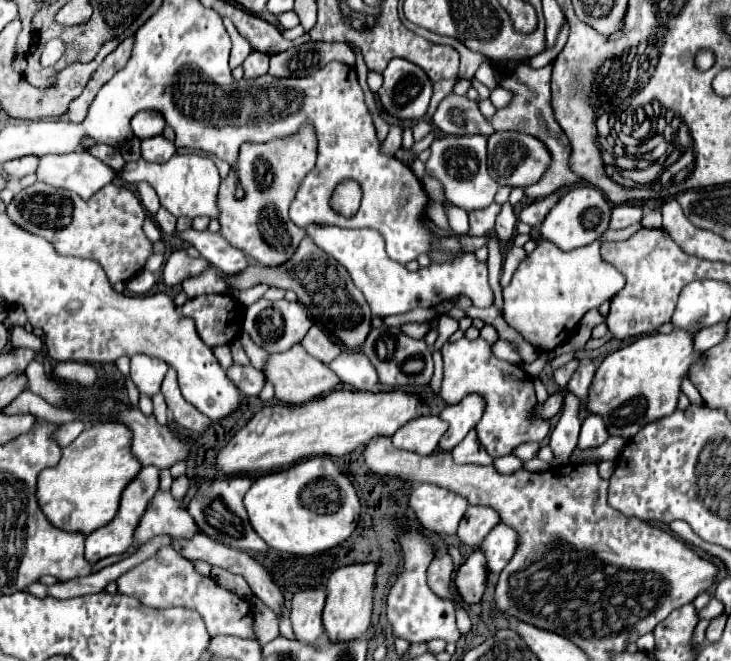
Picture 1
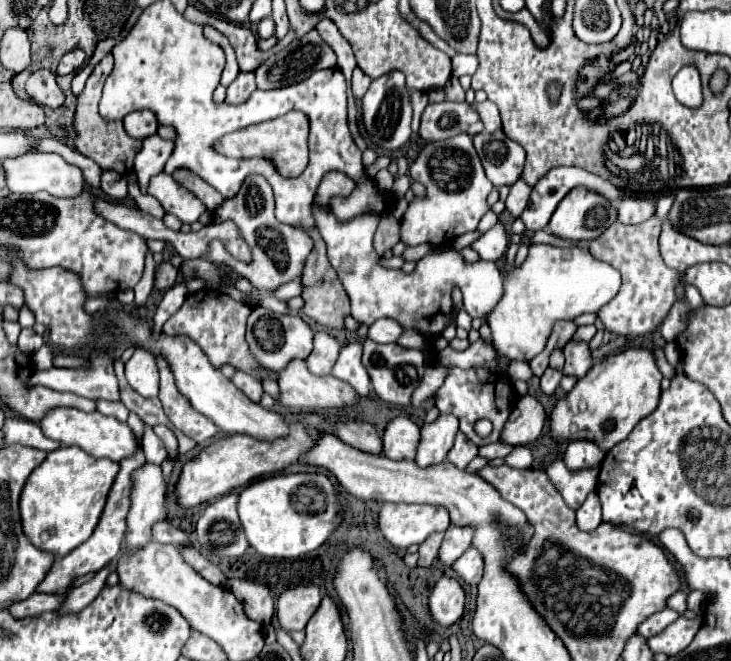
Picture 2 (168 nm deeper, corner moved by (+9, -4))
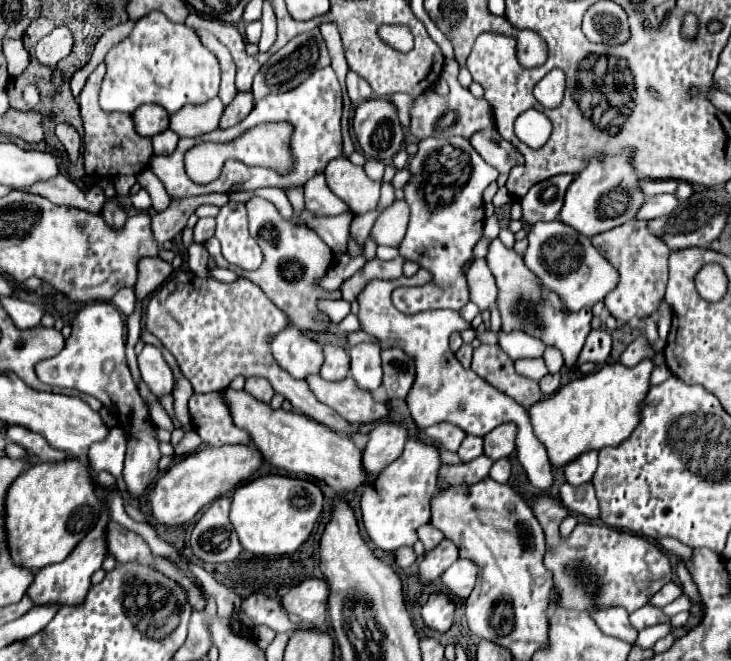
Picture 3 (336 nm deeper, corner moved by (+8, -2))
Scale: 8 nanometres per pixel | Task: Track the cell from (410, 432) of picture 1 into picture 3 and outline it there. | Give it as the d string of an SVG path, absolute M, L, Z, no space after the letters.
M383 421L369 433L369 443L363 451L363 465L371 475L381 473L387 465L401 457L409 431L399 421Z

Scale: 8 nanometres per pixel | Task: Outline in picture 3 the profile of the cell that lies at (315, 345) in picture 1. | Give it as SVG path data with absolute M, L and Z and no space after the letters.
M323 345L323 355L325 361L319 369L319 375L327 381L337 381L337 379L345 379L349 373L349 357L347 351L339 345Z

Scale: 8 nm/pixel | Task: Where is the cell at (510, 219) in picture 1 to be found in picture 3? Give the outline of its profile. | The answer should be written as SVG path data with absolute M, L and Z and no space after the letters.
M493 239L489 245L487 263L489 263L491 273L497 279L497 287L499 287L497 307L501 311L503 325L515 325L513 329L531 333L533 337L543 339L545 345L555 345L563 353L565 367L571 369L591 331L591 311L581 309L579 313L571 313L571 311L563 309L559 297L555 297L555 293L543 289L539 279L523 265L523 257L517 255L515 251L505 249L505 245L499 239Z

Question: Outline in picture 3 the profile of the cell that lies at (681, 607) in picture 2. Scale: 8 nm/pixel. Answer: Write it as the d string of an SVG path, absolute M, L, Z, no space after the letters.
M667 583L659 593L655 593L651 597L651 605L655 607L665 607L669 605L671 601L675 601L679 595L683 595L683 589L677 585L677 583Z

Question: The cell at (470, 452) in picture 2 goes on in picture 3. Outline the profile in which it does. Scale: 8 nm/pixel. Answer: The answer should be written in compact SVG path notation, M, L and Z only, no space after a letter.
M443 421L443 423L437 423L437 425L431 425L425 429L425 435L427 437L433 437L435 441L439 441L447 451L453 451L457 453L463 439L467 437L467 433L457 427L455 423L449 423L449 421Z

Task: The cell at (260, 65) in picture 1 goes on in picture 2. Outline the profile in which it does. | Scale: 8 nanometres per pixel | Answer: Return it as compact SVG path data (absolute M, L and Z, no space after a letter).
M238 73L238 77L234 79L234 83L228 87L226 103L230 103L230 105L244 103L252 95L252 91L256 91L254 73Z

